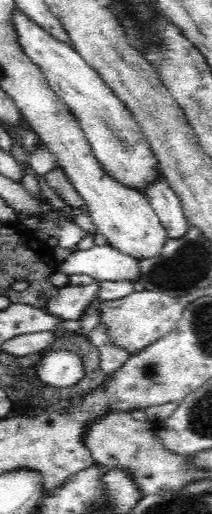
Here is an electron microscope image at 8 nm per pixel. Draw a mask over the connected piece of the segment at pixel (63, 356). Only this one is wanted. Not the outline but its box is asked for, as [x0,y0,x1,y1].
[34,348,86,388]

